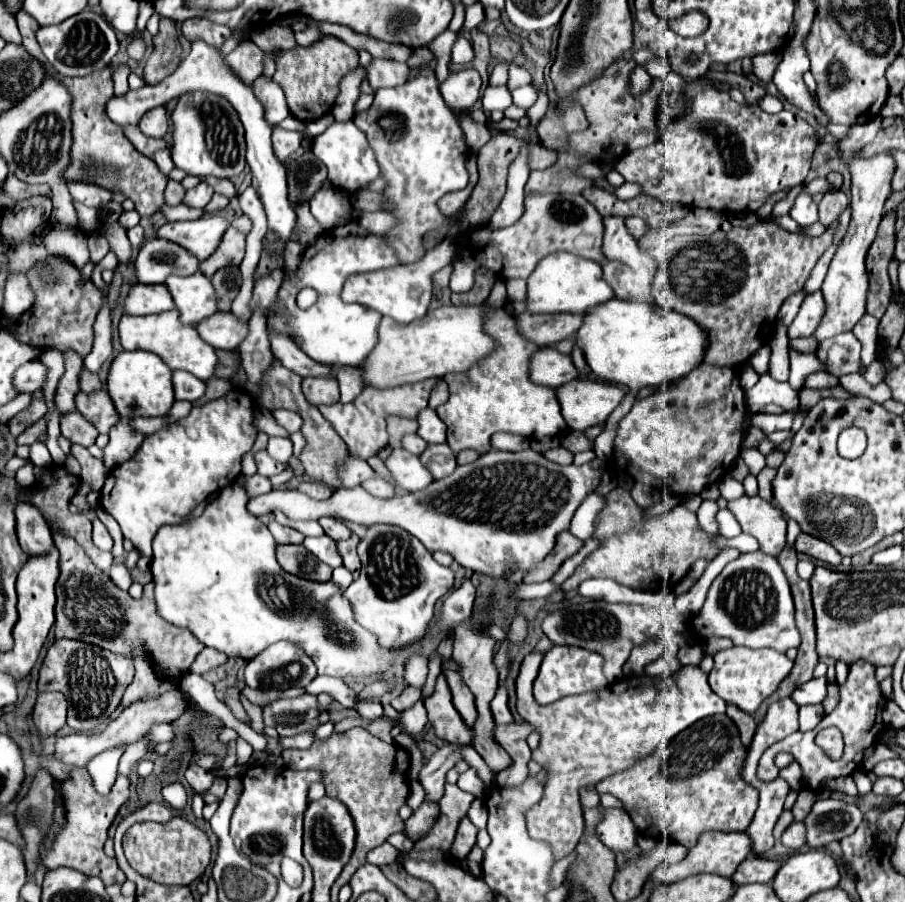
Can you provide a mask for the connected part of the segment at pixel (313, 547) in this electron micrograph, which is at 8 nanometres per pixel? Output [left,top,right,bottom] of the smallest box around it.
[303,535,341,567]

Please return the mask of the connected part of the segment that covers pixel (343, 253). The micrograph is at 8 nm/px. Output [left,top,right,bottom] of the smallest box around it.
[267,221,399,367]

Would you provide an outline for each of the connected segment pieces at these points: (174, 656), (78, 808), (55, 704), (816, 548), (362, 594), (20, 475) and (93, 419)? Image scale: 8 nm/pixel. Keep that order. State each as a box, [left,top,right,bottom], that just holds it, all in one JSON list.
[[55,533,205,677],[41,769,129,885],[33,693,67,739],[795,533,841,567],[343,523,453,689],[15,463,35,488],[75,389,119,433]]

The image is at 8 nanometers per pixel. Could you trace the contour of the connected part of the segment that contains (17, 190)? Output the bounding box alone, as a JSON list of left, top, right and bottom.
[3,175,51,201]

